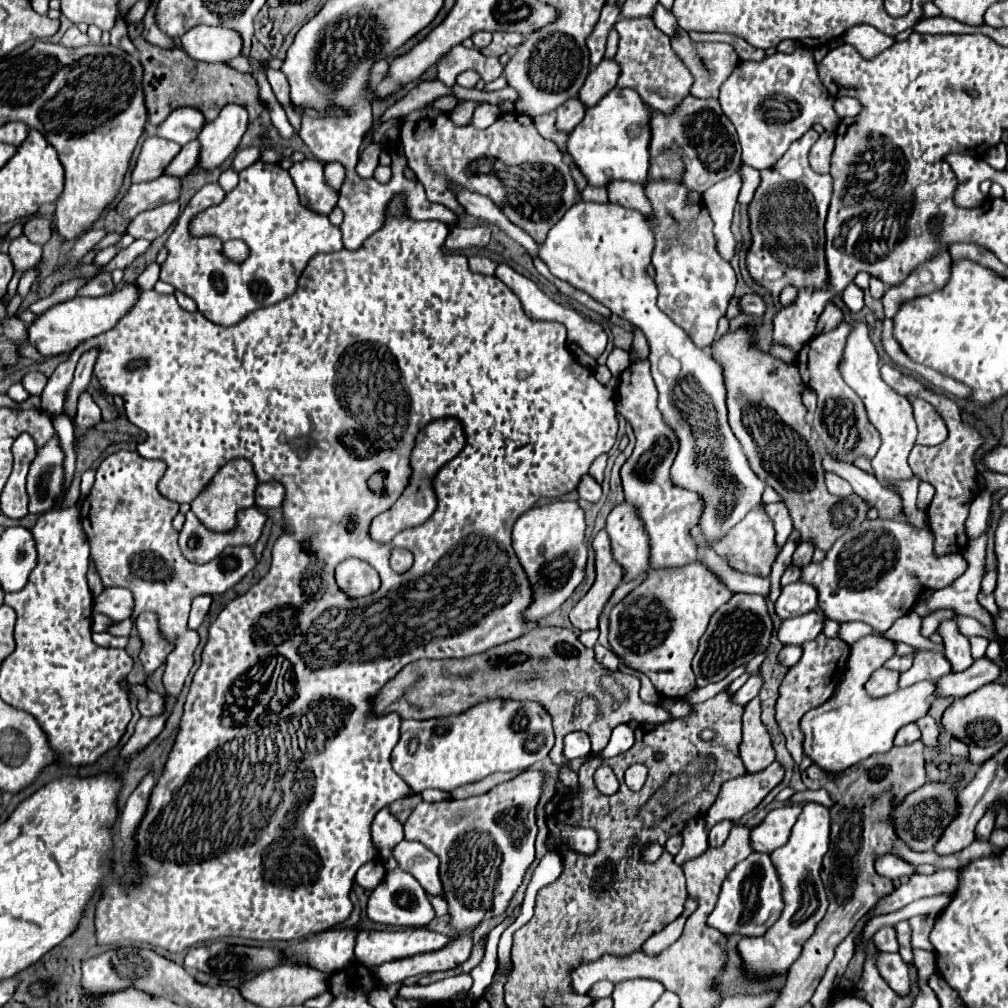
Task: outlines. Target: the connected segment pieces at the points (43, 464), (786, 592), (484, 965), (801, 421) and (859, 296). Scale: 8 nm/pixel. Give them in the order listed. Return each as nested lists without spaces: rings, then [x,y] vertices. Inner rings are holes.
[[[57,435],[39,449],[27,475],[29,513],[45,513],[53,509],[53,501],[63,491],[63,451]]]
[[[793,583],[781,589],[781,597],[775,603],[775,613],[781,619],[791,619],[803,613],[809,613],[813,609],[817,609],[817,589],[809,583]]]
[[[513,919],[502,921],[488,935],[485,947],[485,955],[483,961],[470,972],[473,979],[472,988],[469,990],[468,996],[472,1000],[481,997],[486,987],[488,987],[493,979],[497,968],[497,948],[501,934],[513,923]]]
[[[739,327],[711,343],[711,357],[723,367],[731,431],[739,439],[751,469],[781,493],[801,539],[811,539],[817,549],[827,551],[843,533],[857,529],[867,519],[871,507],[855,493],[837,497],[827,491],[819,445],[805,421],[807,409],[801,403],[805,383],[793,363],[779,361],[777,357],[755,349],[751,339],[753,329]]]
[[[855,283],[847,285],[847,289],[843,291],[841,299],[843,299],[843,303],[847,305],[847,309],[849,309],[851,313],[857,313],[857,311],[863,309],[863,291],[861,291]]]

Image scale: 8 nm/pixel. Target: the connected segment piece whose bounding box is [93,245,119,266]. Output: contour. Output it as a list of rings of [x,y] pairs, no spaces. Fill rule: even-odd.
[[[109,246],[96,254],[93,263],[104,266],[115,257],[118,251],[119,249],[116,246]]]

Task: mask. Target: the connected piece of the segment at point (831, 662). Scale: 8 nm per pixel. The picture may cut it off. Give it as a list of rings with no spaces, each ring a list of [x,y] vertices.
[[[819,633],[817,639],[807,641],[803,645],[801,661],[789,669],[789,673],[783,679],[783,685],[779,687],[779,699],[775,705],[777,707],[777,723],[779,723],[781,733],[787,739],[787,749],[797,765],[803,759],[803,745],[801,745],[803,731],[799,727],[799,721],[809,709],[823,705],[833,695],[833,691],[837,687],[837,679],[841,679],[841,675],[845,673],[847,655],[849,655],[847,643],[843,643],[841,639],[829,639],[823,633]]]

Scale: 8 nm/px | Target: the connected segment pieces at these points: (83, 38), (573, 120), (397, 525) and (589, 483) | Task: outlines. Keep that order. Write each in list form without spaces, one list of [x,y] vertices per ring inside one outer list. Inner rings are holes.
[[[73,25],[73,27],[67,29],[67,33],[63,35],[61,43],[63,43],[65,47],[83,47],[83,45],[91,43],[91,39],[89,39],[85,33],[81,33],[81,31]]]
[[[573,97],[573,99],[567,99],[563,105],[559,105],[555,115],[557,115],[557,129],[569,133],[585,117],[585,105],[579,101],[579,97]]]
[[[447,417],[447,419],[437,419],[433,423],[429,423],[427,427],[423,427],[415,439],[415,447],[411,451],[411,479],[409,485],[405,487],[403,495],[399,497],[399,501],[393,505],[391,511],[381,513],[379,517],[373,519],[371,523],[371,539],[379,541],[379,543],[391,543],[391,539],[405,527],[415,527],[419,523],[425,523],[435,507],[437,507],[437,497],[433,491],[433,479],[437,475],[437,471],[451,461],[451,457],[455,457],[461,449],[465,447],[465,437],[461,431],[459,421]]]
[[[591,475],[583,477],[583,481],[579,483],[577,489],[579,489],[579,495],[589,503],[597,503],[601,499],[601,487],[597,485],[597,481]]]

